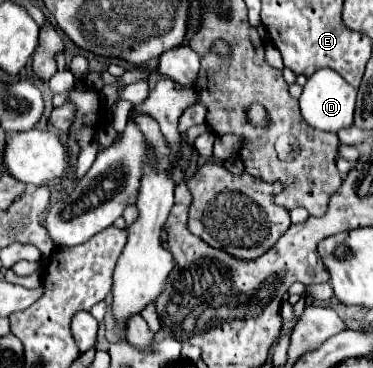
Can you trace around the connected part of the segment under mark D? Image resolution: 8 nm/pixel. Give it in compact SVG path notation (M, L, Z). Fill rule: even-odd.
M319 69L317 73L313 73L307 79L307 83L303 87L303 95L299 97L301 115L307 121L307 125L311 125L315 129L339 131L339 129L353 125L355 97L357 97L357 91L343 77L339 77L339 73L335 73L331 69Z

